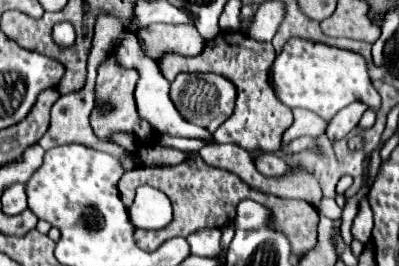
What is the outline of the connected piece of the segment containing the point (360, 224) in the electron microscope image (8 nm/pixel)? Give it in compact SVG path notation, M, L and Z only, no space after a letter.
M364 197L360 201L360 213L356 215L354 225L352 225L352 235L354 235L354 239L360 239L366 245L370 241L370 231L372 231L372 211Z

